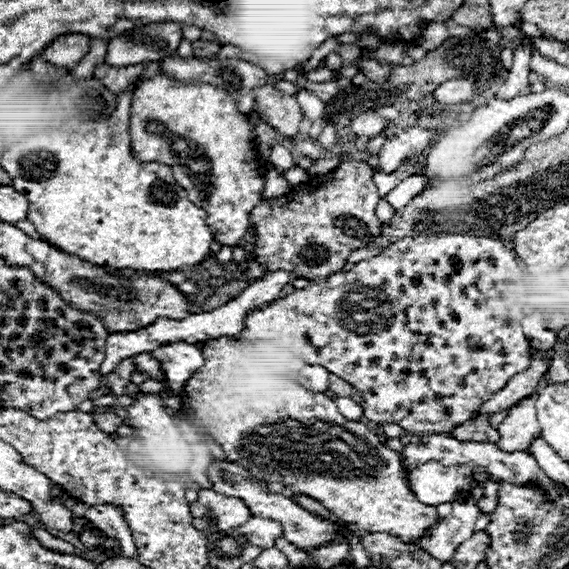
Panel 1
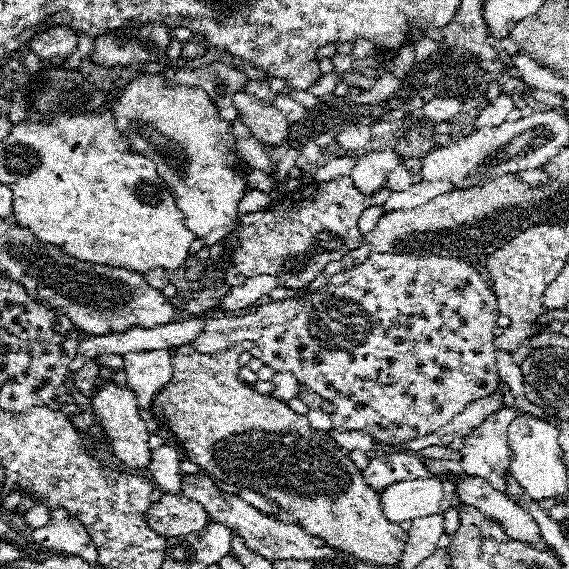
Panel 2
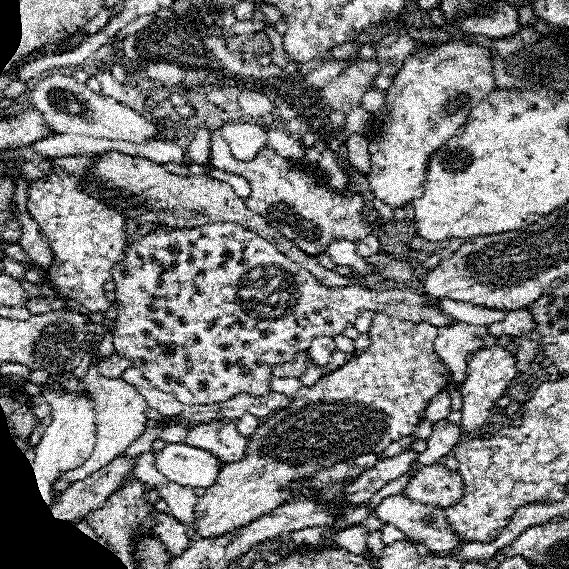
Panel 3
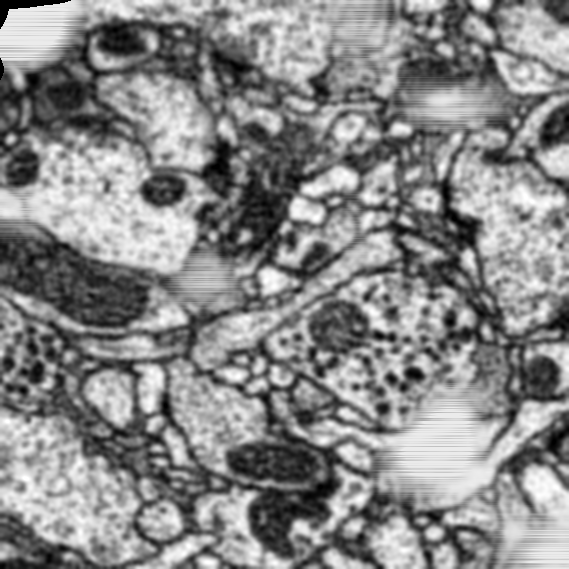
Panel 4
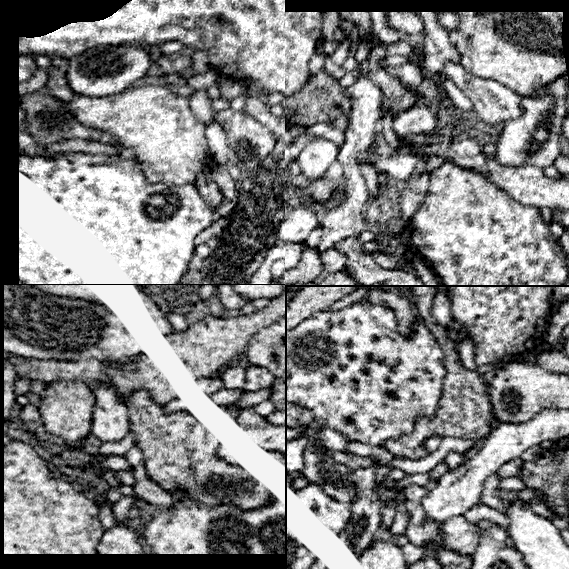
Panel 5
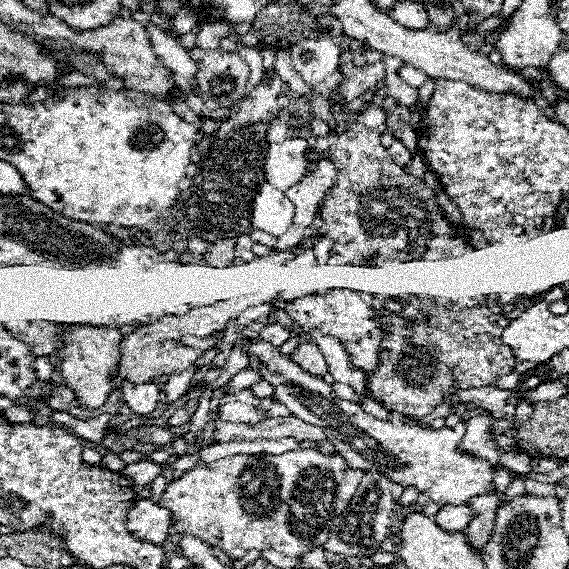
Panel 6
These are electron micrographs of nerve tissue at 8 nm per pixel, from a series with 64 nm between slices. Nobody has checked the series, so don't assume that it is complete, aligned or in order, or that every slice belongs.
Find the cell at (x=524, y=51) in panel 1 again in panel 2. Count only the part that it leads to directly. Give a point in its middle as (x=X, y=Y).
(x=497, y=114)

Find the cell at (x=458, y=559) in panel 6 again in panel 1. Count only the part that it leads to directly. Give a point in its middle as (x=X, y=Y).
(x=281, y=433)

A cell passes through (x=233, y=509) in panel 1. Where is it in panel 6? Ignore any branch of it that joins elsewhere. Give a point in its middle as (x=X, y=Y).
(x=146, y=521)

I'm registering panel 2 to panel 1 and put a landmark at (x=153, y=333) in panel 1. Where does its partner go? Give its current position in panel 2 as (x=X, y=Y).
(x=126, y=332)

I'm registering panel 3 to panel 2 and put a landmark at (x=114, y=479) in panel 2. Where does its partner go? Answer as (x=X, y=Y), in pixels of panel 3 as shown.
(x=492, y=448)

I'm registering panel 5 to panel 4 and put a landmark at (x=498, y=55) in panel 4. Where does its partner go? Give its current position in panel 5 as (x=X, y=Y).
(x=469, y=82)

